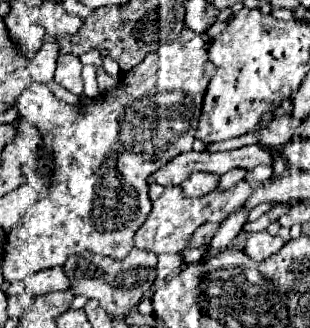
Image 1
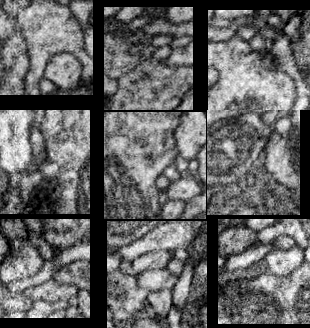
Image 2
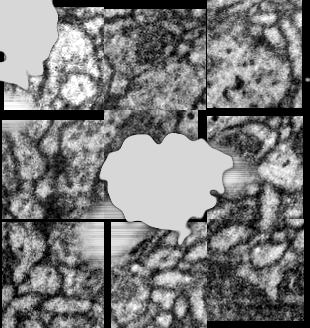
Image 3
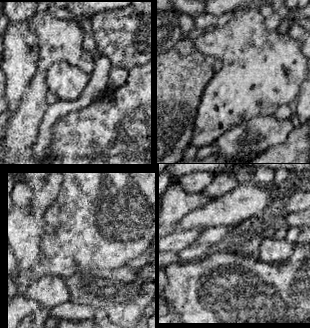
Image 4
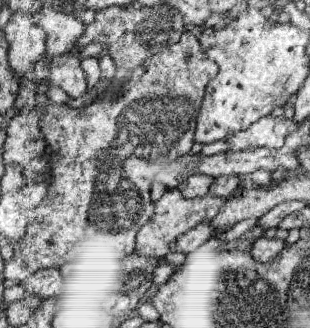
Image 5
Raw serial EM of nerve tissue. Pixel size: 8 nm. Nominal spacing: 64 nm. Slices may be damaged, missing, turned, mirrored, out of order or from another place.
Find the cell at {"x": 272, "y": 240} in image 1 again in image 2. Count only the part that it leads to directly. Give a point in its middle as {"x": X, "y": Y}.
{"x": 280, "y": 262}

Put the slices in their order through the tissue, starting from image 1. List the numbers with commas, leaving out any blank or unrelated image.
1, 5, 4, 3, 2

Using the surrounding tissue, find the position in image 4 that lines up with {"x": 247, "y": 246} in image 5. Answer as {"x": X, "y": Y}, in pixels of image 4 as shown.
{"x": 250, "y": 240}

